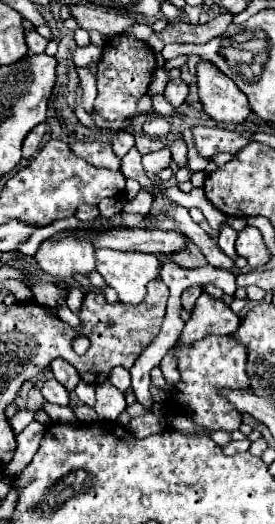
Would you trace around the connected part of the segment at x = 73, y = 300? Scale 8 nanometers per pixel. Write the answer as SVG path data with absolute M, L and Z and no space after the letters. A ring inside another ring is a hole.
M78 287L70 289L70 295L68 295L68 307L70 307L74 313L82 309L82 301L84 301L84 293L82 293Z

